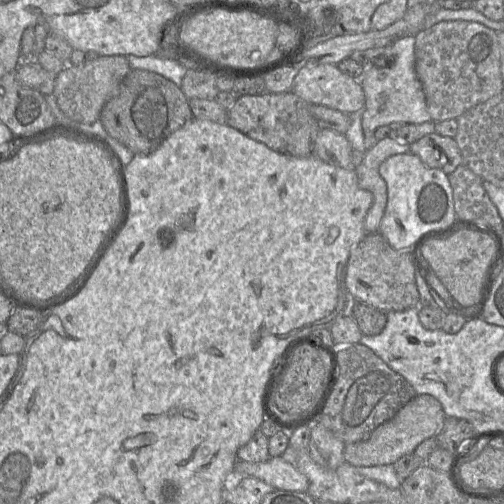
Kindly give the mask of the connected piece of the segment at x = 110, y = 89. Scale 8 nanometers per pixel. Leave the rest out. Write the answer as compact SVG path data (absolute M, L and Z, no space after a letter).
M124 55L99 56L81 65L68 65L54 81L53 95L60 110L71 120L89 124L99 119L108 100L117 95L120 83L130 72L131 66Z

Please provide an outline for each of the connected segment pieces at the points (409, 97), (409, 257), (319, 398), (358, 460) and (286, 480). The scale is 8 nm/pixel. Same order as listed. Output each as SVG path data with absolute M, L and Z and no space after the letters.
M413 35L402 36L391 44L394 58L391 63L385 66L376 66L372 63L363 65L362 74L359 78L355 78L361 85L365 96L361 126L366 150L377 142L374 138L374 131L379 126L391 123L420 124L431 120L422 84L415 71L415 37Z
M366 233L350 251L344 285L357 302L381 311L404 311L421 306L416 272L421 275L416 250L397 251L380 233Z
M297 341L283 373L272 382L269 397L271 410L288 422L311 417L325 399L332 383L332 358L327 357L313 344Z
M418 394L404 405L391 419L378 426L366 440L345 444L345 461L355 467L394 464L405 454L414 452L416 447L425 439L436 437L445 418L446 414L444 413L443 407L435 397L429 394Z
M271 457L264 462L238 460L234 471L253 476L280 490L307 492L309 480L282 457Z

